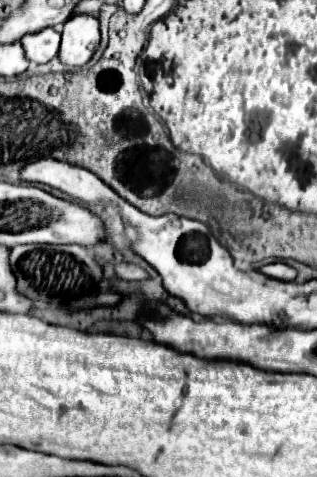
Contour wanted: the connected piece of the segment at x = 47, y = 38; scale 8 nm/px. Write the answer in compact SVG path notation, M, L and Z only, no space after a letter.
M44 28L38 34L26 34L20 42L30 62L44 64L44 62L50 62L58 54L60 32L56 32L54 28Z

